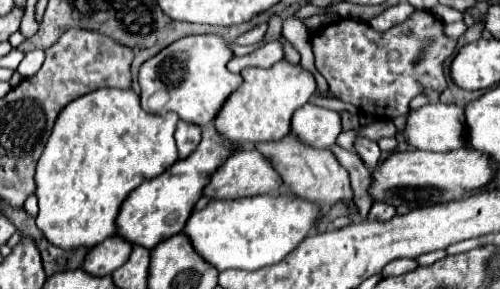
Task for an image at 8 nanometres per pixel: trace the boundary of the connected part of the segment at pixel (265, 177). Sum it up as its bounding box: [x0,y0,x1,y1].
[203,149,281,199]

